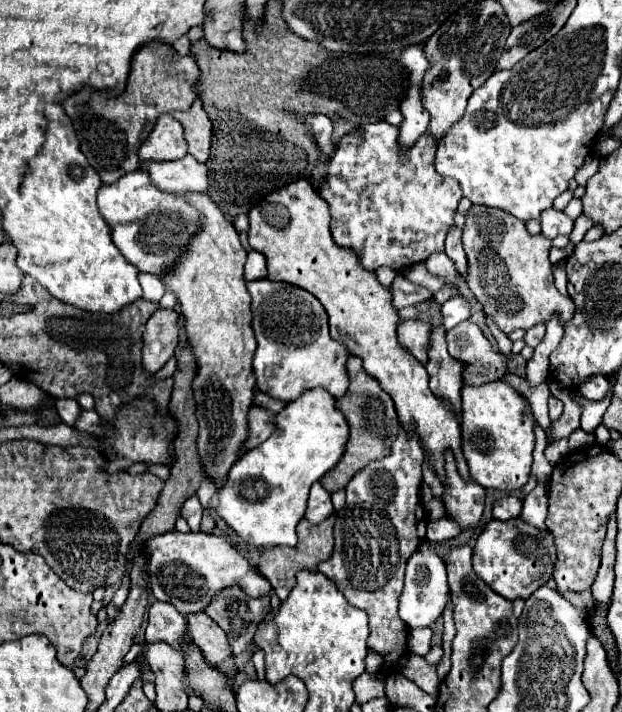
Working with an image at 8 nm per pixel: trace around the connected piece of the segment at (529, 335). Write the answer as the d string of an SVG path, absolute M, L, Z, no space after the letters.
M539 324L539 326L534 326L533 328L527 330L524 336L526 345L535 348L543 339L545 331L546 327L544 326L544 324Z

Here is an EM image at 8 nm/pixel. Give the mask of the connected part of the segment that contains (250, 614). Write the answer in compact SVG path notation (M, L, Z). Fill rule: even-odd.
M231 586L223 590L207 612L215 624L223 628L229 638L229 646L233 654L241 654L247 650L249 642L253 640L259 622L265 618L269 610L269 596L263 598L247 598L243 590Z

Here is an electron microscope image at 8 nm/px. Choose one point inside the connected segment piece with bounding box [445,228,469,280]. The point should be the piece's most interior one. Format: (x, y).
(453, 249)

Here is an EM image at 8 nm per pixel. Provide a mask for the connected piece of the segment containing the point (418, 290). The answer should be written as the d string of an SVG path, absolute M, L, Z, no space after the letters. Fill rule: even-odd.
M405 276L395 278L395 282L391 284L391 292L393 292L393 306L395 308L421 304L421 302L427 302L429 298L433 298L431 290L409 282Z

